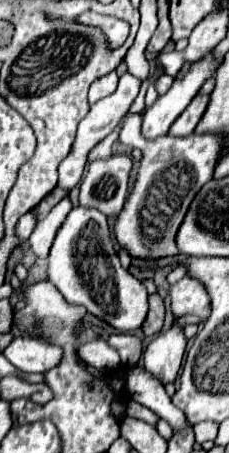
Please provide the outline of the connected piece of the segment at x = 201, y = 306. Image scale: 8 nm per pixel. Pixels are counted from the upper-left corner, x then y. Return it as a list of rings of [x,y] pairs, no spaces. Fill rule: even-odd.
[[[183,277],[171,287],[171,313],[197,315],[201,323],[209,317],[209,295],[203,291],[203,285],[191,277]]]

